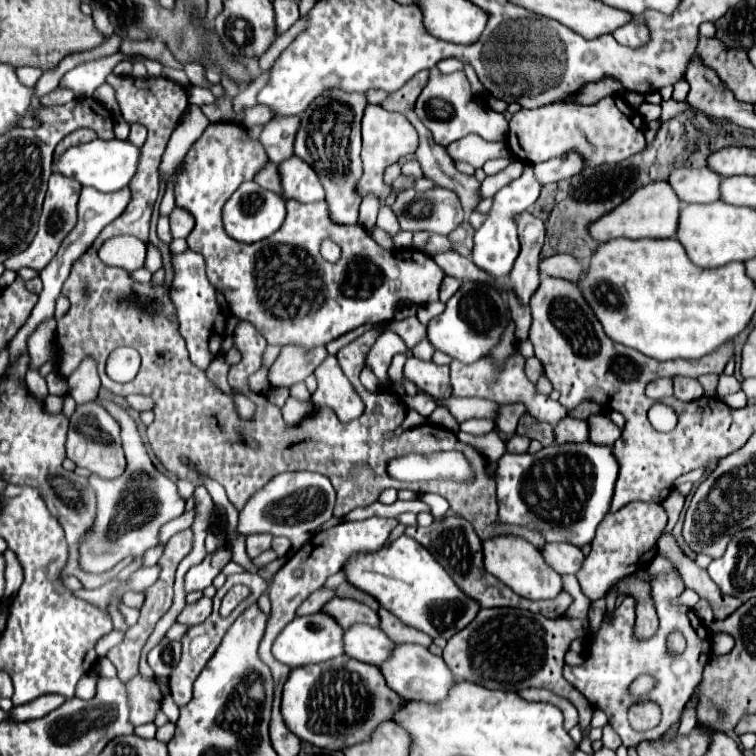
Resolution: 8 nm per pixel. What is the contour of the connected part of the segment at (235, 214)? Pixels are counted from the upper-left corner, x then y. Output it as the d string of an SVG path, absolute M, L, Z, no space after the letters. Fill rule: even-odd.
M254 181L242 183L224 205L224 229L232 239L240 243L256 243L270 237L282 227L284 217L286 217L284 199L272 191L262 189Z

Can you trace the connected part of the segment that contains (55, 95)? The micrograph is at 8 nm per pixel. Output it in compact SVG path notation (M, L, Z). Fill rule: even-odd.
M54 89L52 93L44 95L40 99L40 103L46 105L46 107L50 107L50 105L64 105L64 103L68 103L72 99L74 99L74 93L72 91L68 91L68 89Z

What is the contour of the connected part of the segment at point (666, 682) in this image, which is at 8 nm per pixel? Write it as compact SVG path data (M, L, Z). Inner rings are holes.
M656 553L656 557L652 559L650 567L650 597L654 601L658 619L660 619L660 627L656 631L656 635L652 639L646 641L638 641L634 639L632 627L634 627L634 611L636 611L636 599L626 595L624 601L614 607L612 613L604 615L604 621L600 625L598 631L594 631L588 639L588 647L584 651L584 663L570 667L564 667L564 677L566 681L576 687L592 707L602 709L608 717L608 723L614 727L614 731L622 737L622 743L640 743L644 741L644 737L648 737L648 741L654 741L658 737L664 735L664 731L676 723L680 719L680 713L684 709L684 705L688 703L688 699L694 693L694 687L700 683L702 677L702 669L708 661L708 645L710 645L710 633L700 625L694 623L694 617L690 611L686 611L686 607L682 605L672 605L668 599L672 597L680 597L682 591L686 589L682 583L682 577L678 575L676 567L672 565L672 561L660 553ZM674 631L682 631L686 637L686 651L682 655L666 655L666 637ZM638 675L650 675L656 679L656 687L650 689L644 699L652 699L662 707L662 721L658 725L658 729L652 731L644 731L638 733L630 727L628 719L626 719L626 711L628 707L636 701L636 697L630 693L630 683L638 677Z

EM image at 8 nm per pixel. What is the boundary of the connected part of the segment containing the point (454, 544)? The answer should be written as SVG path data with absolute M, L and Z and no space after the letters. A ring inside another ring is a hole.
M448 515L448 517L442 517L442 519L434 519L434 523L428 525L428 527L416 527L414 525L414 527L406 529L406 535L416 539L420 545L424 545L432 553L432 557L448 571L448 575L464 591L464 595L474 599L474 601L478 601L478 605L482 609L486 609L486 607L518 607L518 609L528 609L532 613L540 613L544 617L556 619L556 617L564 615L564 611L572 603L572 597L566 591L562 591L554 599L542 599L542 601L524 599L524 597L516 595L510 587L500 583L496 577L488 575L484 565L482 565L482 541L474 533L472 525L466 519L462 519L462 517Z

